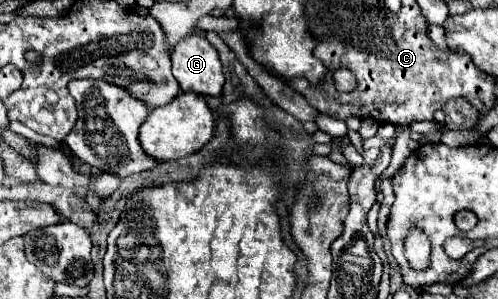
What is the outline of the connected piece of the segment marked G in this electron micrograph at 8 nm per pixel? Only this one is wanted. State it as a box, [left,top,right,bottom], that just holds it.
[171,35,225,97]

